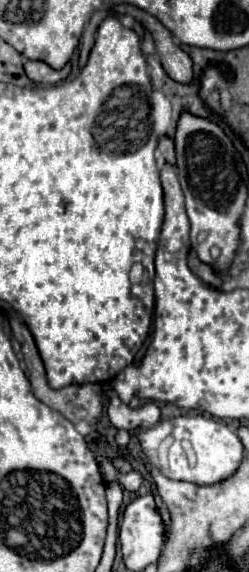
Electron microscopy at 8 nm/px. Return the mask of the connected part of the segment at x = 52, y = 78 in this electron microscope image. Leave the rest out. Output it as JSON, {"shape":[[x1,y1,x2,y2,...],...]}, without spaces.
{"shape":[[26,60,24,62,24,72,26,76,36,82,36,84,56,84,64,78,68,78,70,74,70,64,66,64,62,70,54,70,50,68,48,64,44,62,32,62,32,60]]}

